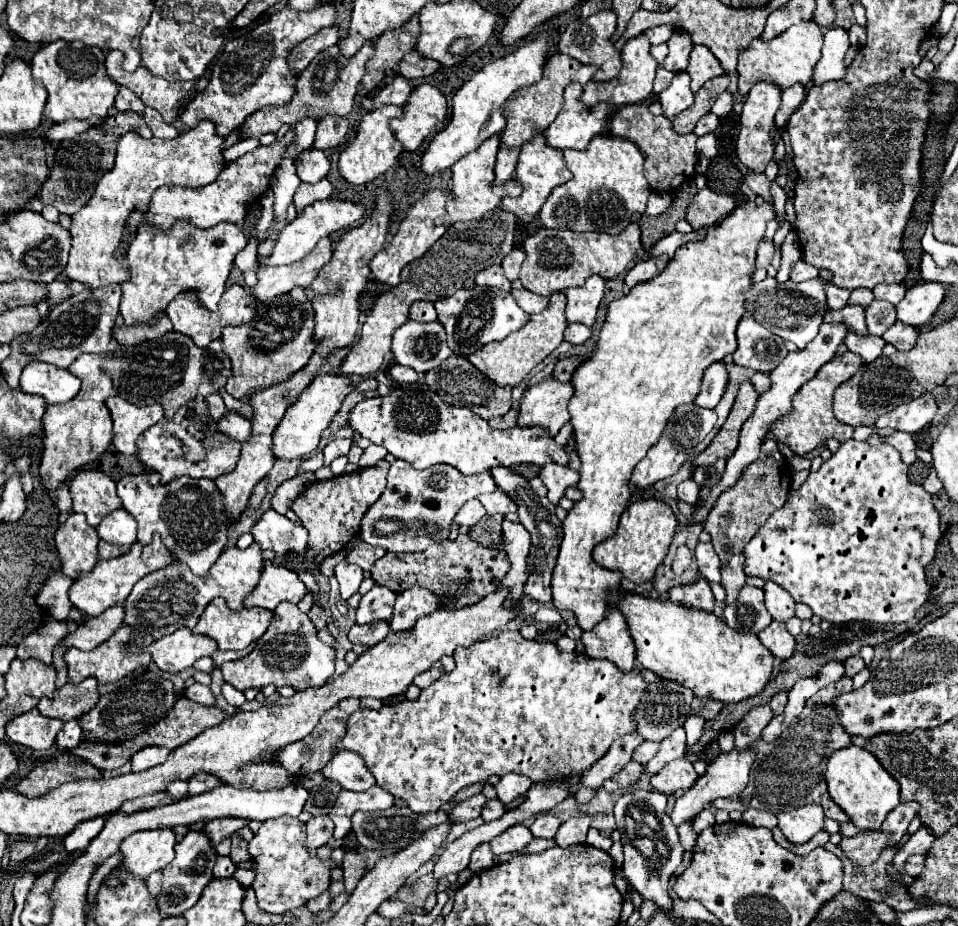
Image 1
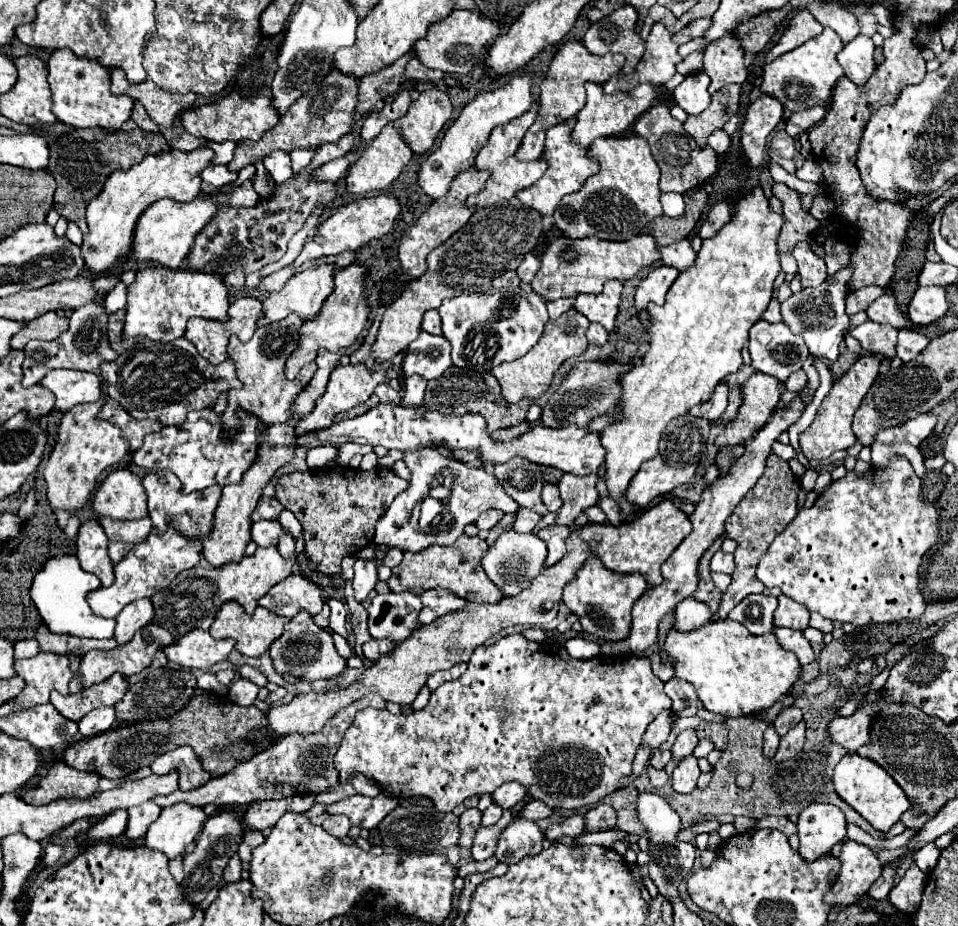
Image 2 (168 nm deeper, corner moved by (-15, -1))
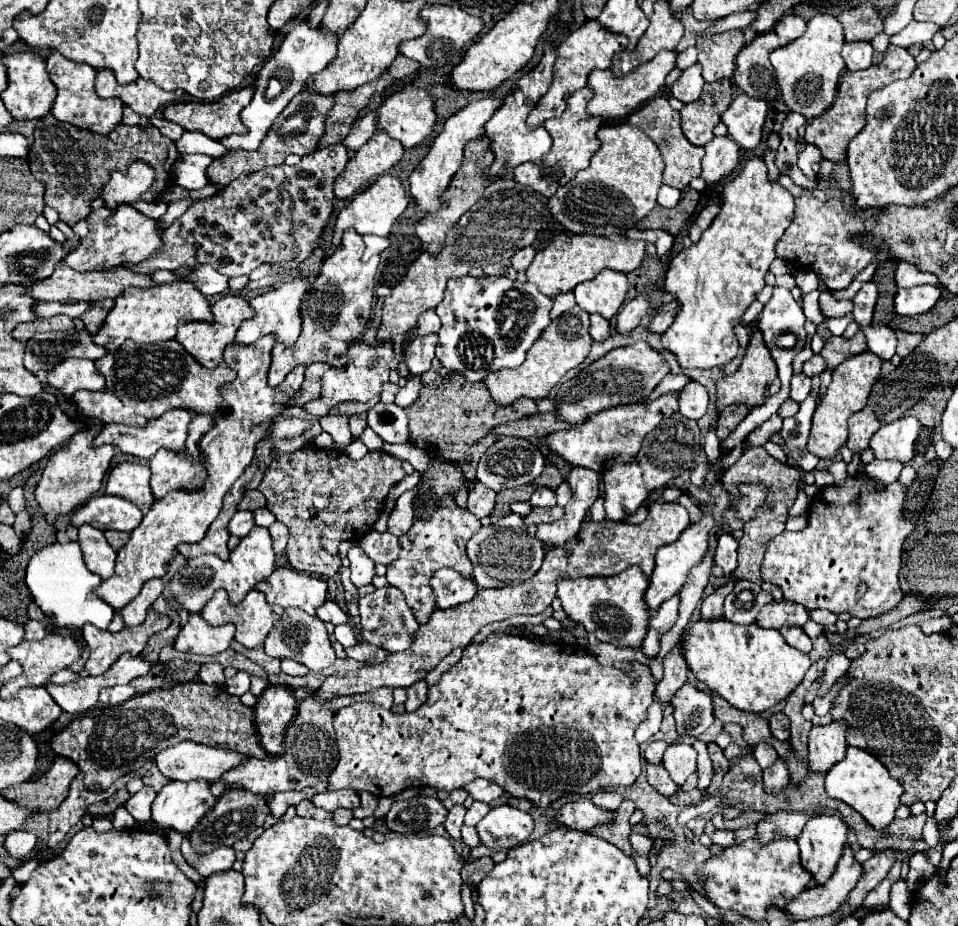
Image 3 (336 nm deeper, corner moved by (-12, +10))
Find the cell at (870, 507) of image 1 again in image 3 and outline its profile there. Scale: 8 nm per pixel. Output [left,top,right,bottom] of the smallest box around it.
[762,478,914,620]

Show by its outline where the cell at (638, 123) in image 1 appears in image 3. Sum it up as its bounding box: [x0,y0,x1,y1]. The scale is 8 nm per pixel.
[628,96,704,190]

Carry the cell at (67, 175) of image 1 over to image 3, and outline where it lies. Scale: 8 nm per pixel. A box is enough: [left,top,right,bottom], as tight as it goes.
[28,114,178,226]

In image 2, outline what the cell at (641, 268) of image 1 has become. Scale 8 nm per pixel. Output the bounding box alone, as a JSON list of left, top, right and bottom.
[635,265,679,311]

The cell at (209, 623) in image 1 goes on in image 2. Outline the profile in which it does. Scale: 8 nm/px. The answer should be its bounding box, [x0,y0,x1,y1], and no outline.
[209,601,287,657]

